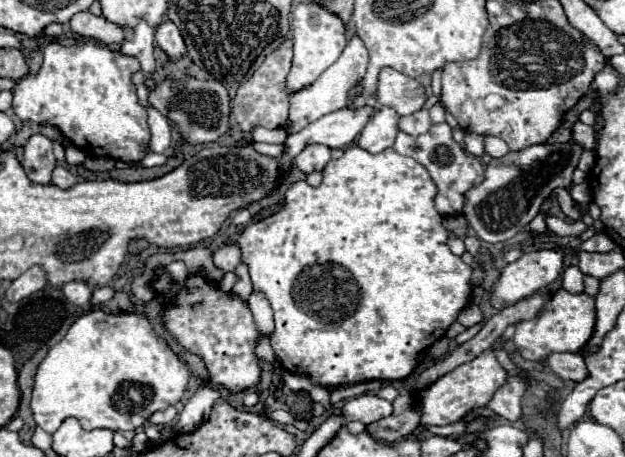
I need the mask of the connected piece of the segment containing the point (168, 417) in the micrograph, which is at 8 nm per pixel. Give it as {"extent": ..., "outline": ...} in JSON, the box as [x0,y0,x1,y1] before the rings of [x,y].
{"extent":[149,407,177,427],"outline":[[[167,407],[165,411],[157,411],[157,413],[153,413],[149,421],[151,421],[153,425],[167,427],[167,425],[173,425],[175,417],[177,417],[177,409],[175,409],[175,407]]]}

